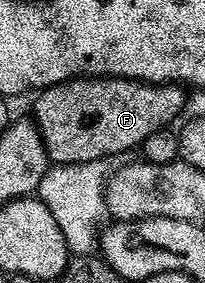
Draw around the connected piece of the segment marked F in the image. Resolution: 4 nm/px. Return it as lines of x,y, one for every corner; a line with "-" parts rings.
80,77
77,79
67,79
63,83
58,83
52,87
45,87
34,96
35,115
33,122
39,135
43,139
43,145
47,150
47,158
52,164
60,163
84,163
85,161
97,161
98,159
110,160
111,155
123,155
126,151
142,148
145,140
153,133
164,130
183,111
183,106
187,103
188,92
178,83
142,83
139,79
108,79
106,77

